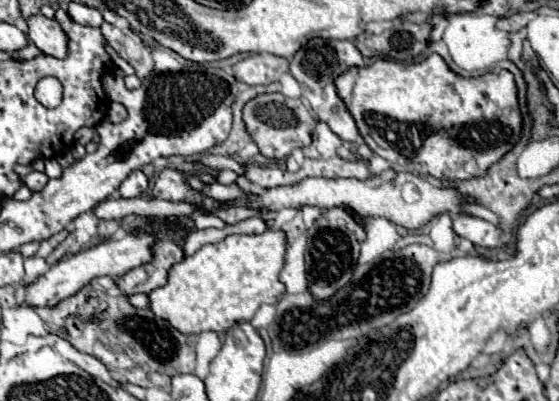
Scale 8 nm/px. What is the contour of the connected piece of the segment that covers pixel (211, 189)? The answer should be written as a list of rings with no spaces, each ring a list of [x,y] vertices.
[[[192,179],[190,185],[192,185],[192,189],[202,191],[202,193],[206,193],[206,195],[218,199],[218,201],[236,201],[240,197],[248,197],[248,193],[244,193],[244,189],[240,185],[236,185],[236,183],[232,183],[232,185],[222,185],[222,183],[204,185],[198,179]]]

